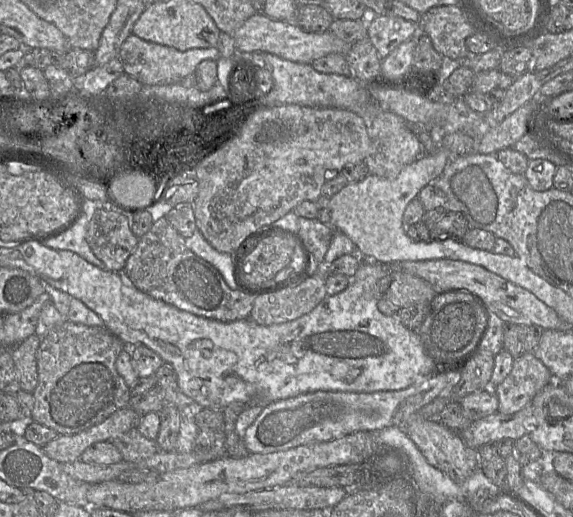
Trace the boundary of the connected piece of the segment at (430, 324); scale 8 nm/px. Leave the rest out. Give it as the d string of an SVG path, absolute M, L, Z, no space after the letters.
M465 290L437 293L432 299L418 333L434 366L453 366L471 354L485 325L480 301Z

